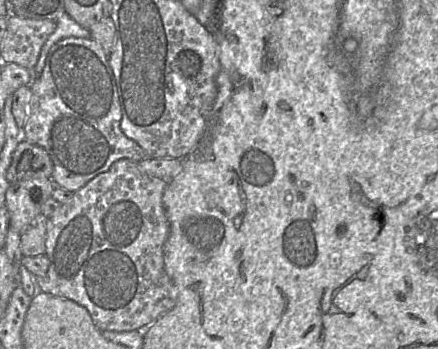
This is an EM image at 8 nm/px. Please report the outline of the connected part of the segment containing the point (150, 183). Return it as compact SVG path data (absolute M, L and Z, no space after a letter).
M121 159L115 162L107 172L101 173L90 180L81 189L73 194L71 200L62 204L51 216L47 218L45 256L48 258L49 267L44 276L38 276L36 282L42 293L73 300L89 312L96 327L104 331L133 331L145 332L156 319L175 303L175 288L164 270L164 245L169 235L169 221L163 205L163 194L169 180L160 179L147 174L139 168L138 162Z

